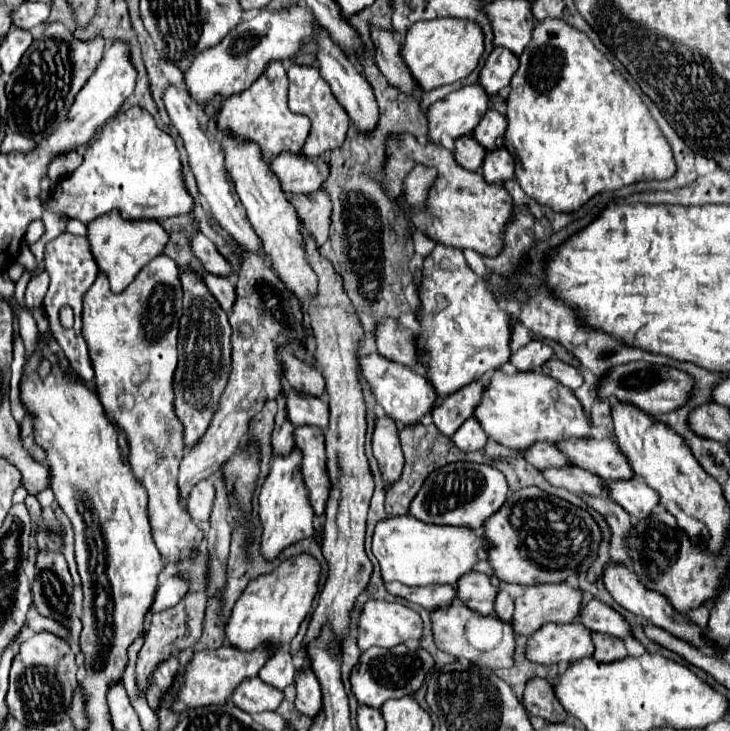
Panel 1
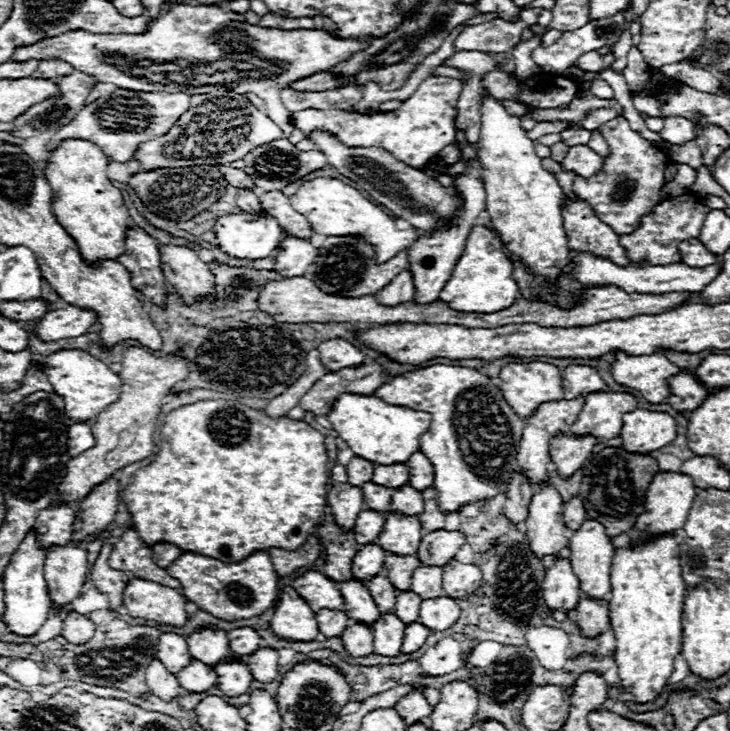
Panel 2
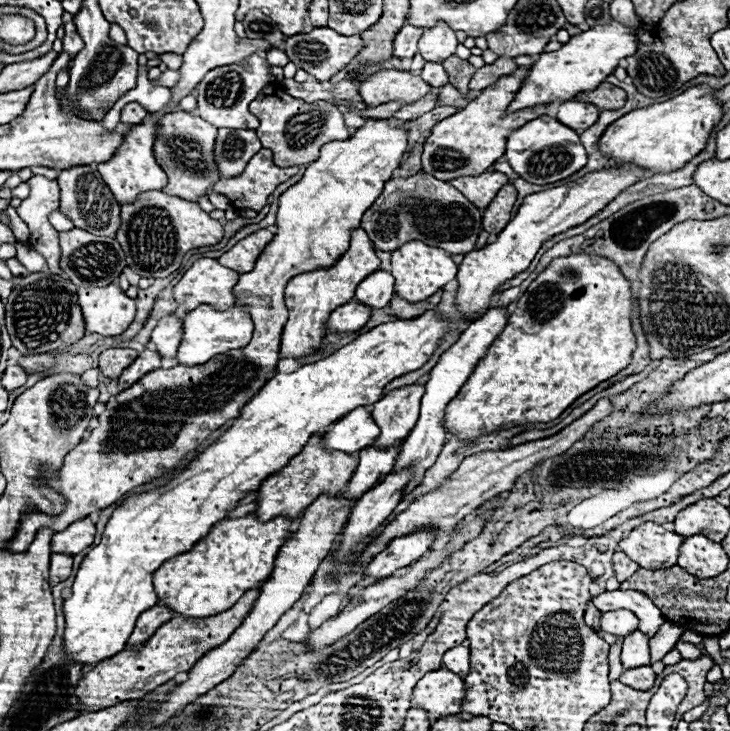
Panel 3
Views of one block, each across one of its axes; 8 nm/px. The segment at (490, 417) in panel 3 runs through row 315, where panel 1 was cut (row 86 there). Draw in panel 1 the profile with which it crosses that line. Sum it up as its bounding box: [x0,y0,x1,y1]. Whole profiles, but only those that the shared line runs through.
[504,20,676,212]

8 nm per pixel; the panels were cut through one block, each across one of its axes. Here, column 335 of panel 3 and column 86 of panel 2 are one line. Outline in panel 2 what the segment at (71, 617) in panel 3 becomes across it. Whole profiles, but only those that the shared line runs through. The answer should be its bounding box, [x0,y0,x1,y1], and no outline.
[44,350,120,422]

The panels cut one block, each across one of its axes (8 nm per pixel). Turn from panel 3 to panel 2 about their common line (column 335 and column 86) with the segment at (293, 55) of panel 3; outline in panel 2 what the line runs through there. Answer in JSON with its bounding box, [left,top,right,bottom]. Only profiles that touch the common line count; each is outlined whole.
[10,4,370,138]

